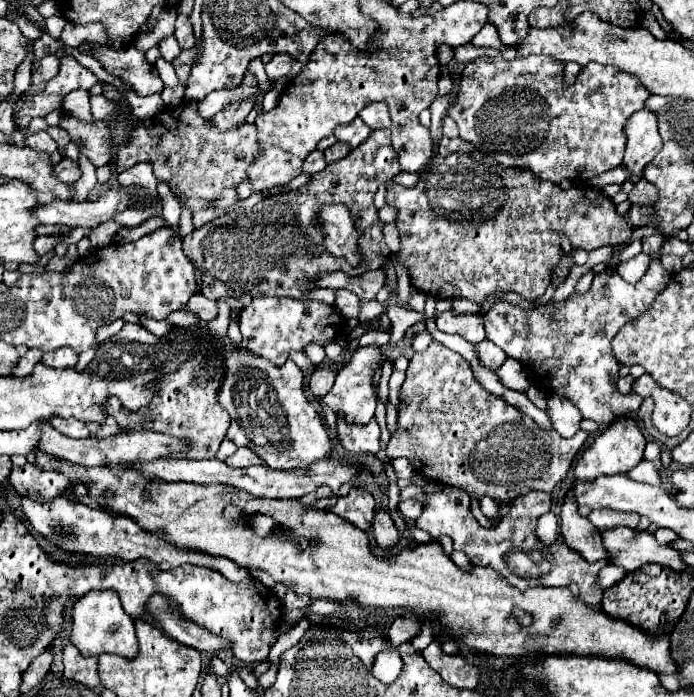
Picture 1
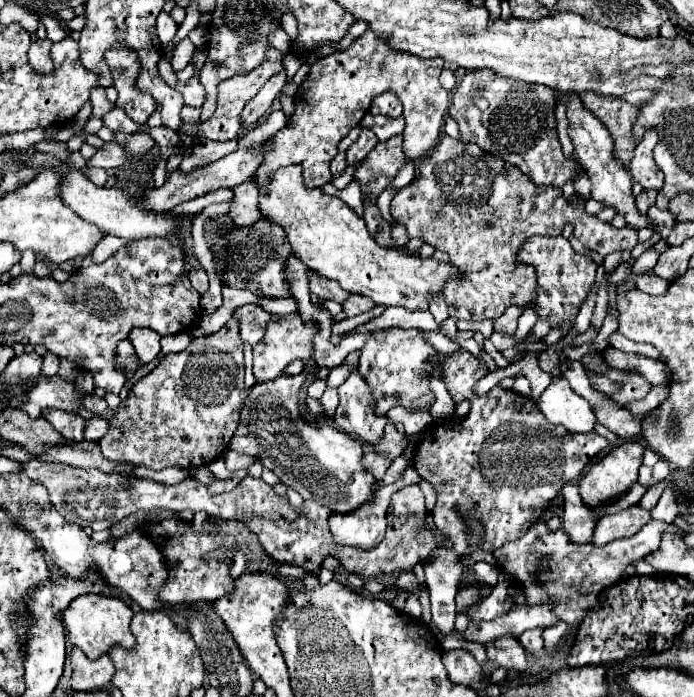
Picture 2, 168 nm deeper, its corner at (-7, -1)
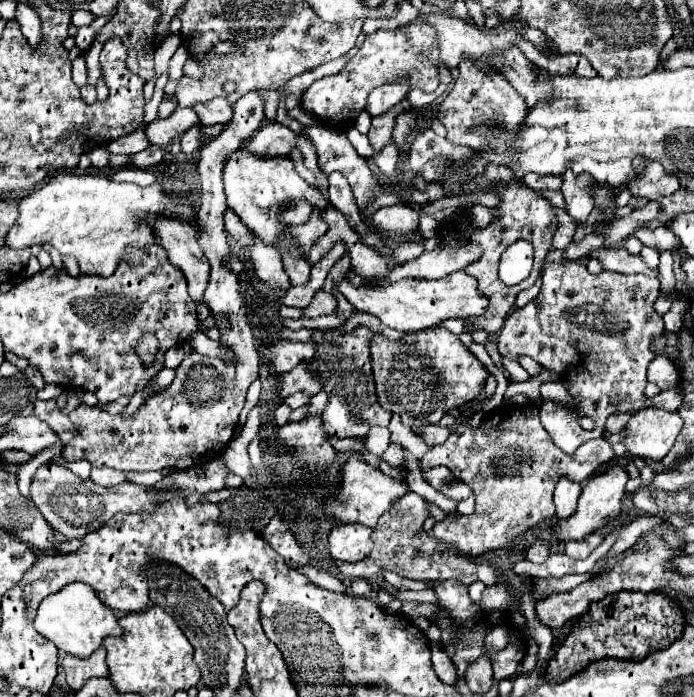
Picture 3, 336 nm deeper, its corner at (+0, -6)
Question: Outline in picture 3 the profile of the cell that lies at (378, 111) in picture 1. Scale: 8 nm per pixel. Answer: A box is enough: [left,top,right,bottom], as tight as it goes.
[367,78,409,116]

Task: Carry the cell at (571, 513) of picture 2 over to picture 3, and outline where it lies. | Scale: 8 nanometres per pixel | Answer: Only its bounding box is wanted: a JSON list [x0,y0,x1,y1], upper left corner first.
[555,478,581,518]

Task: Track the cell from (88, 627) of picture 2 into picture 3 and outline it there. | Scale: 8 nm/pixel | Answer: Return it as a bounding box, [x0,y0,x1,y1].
[35,582,123,658]

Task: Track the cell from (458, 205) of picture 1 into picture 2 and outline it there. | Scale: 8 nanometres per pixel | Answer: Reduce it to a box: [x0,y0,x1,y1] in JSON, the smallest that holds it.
[390,135,638,321]

